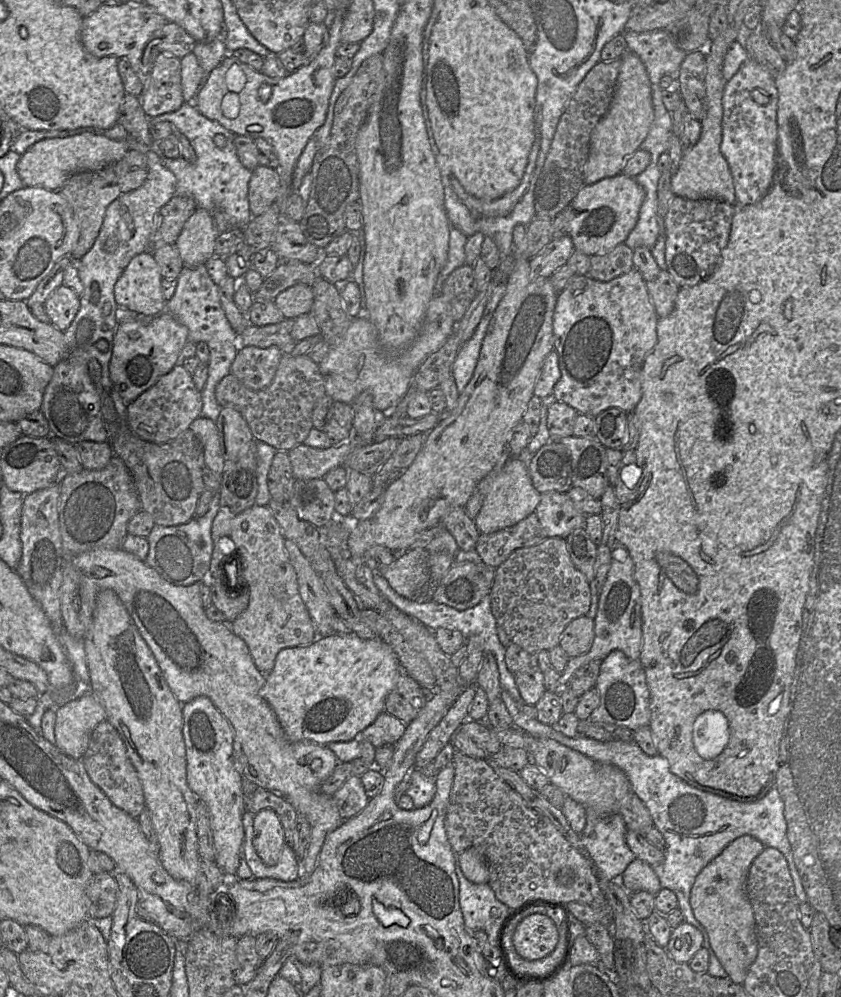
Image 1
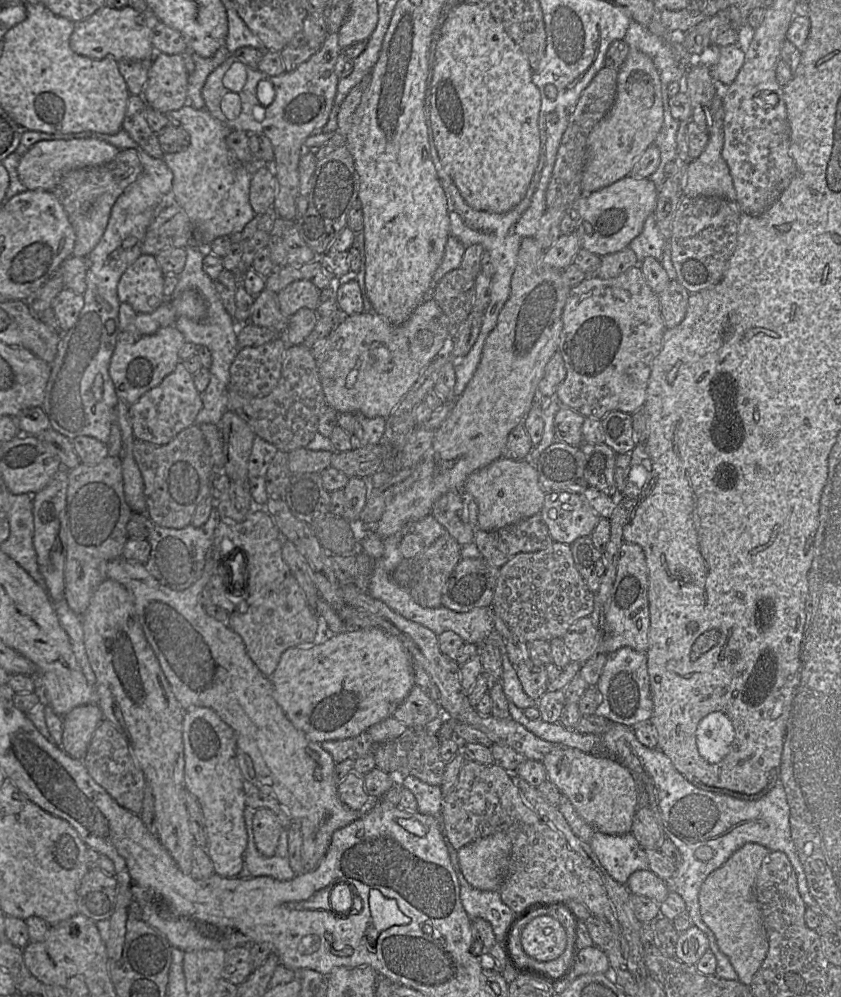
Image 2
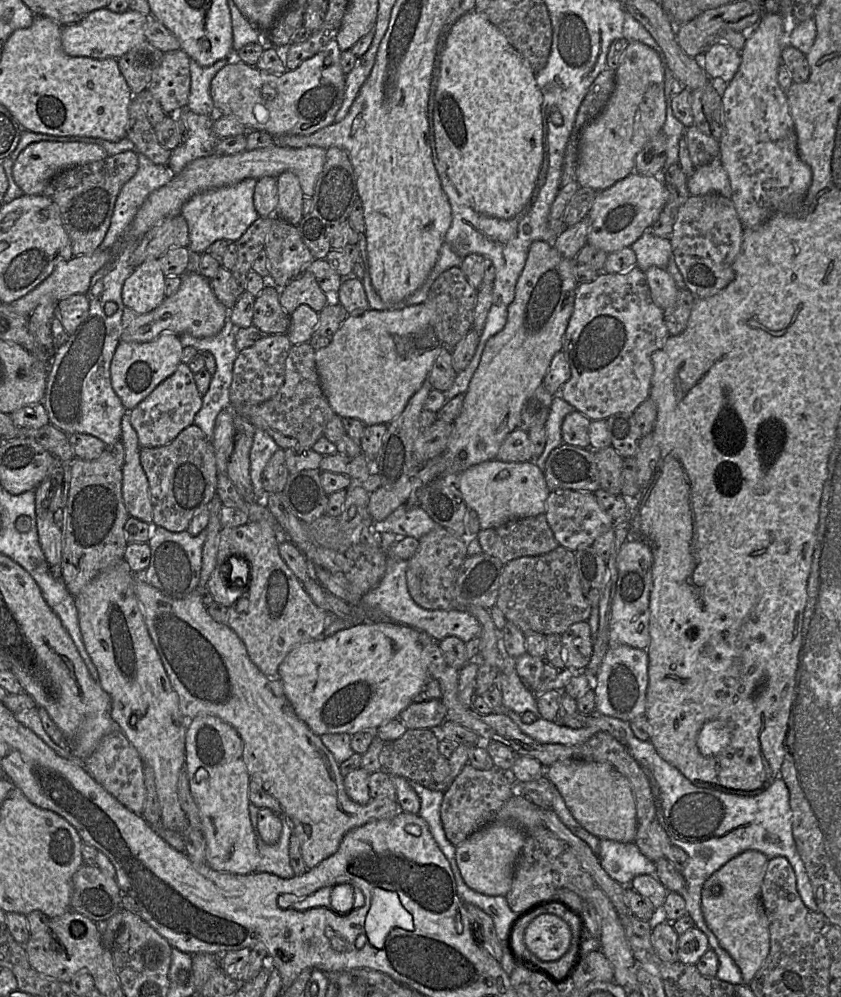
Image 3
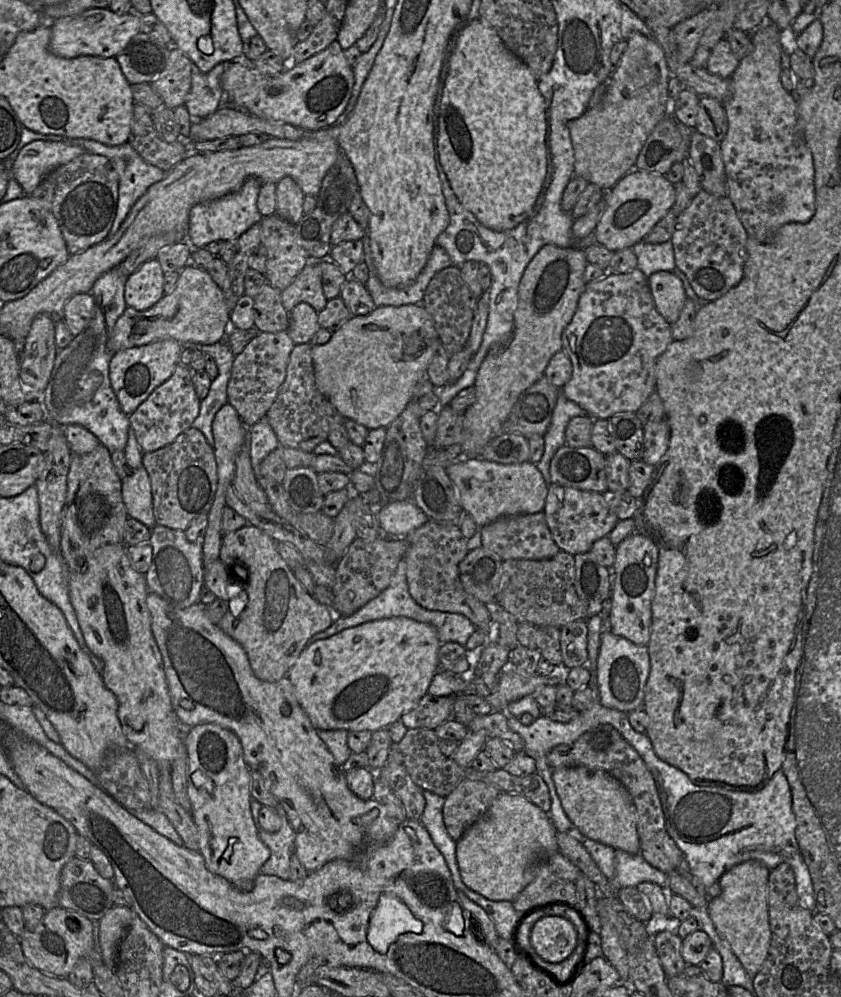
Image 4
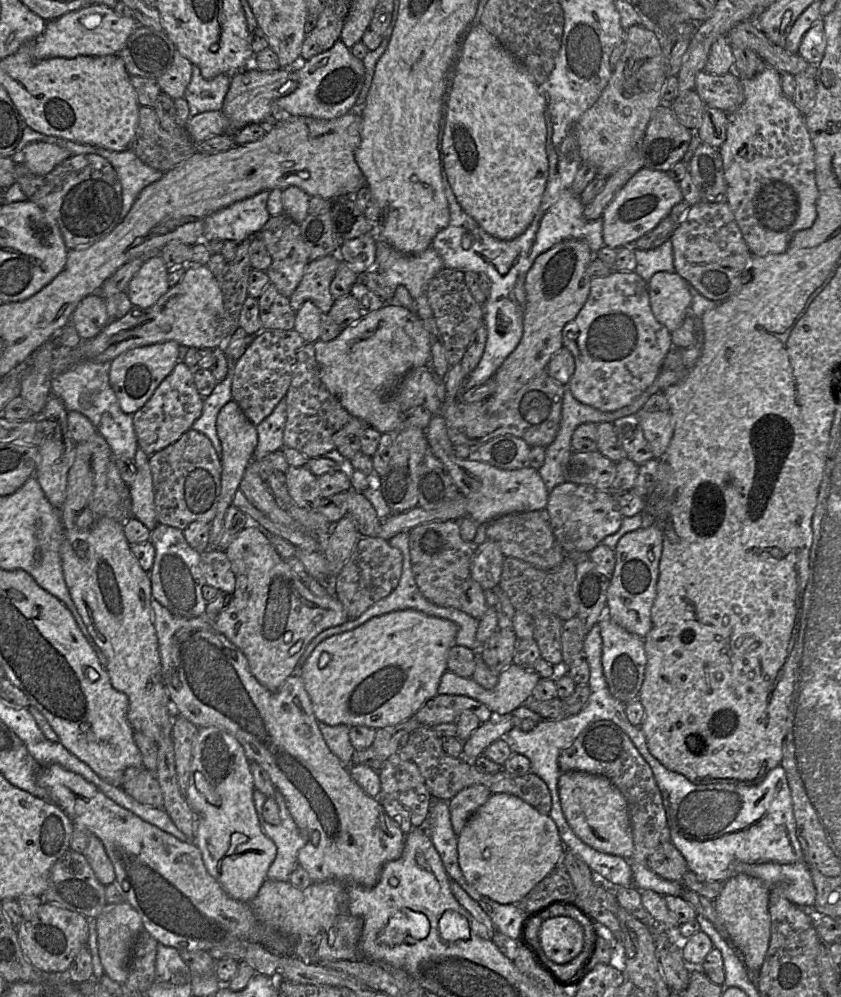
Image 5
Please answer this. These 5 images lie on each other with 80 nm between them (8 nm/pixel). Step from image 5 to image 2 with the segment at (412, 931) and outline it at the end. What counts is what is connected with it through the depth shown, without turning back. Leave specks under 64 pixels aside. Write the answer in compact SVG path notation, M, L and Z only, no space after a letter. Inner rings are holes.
M377 889L370 891L369 903L372 923L367 929L366 936L372 945L374 945L382 931L394 925L407 925L411 921L411 919L399 909L395 899L385 897Z

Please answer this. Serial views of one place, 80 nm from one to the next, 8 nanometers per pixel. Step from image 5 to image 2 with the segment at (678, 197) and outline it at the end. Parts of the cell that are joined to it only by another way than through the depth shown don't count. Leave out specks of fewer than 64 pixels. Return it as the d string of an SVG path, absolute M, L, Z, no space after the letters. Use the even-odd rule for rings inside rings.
M627 175L613 184L592 193L583 193L583 214L576 228L581 248L588 250L600 257L612 254L629 247L629 243L640 234L646 218L654 213L658 192L655 184L649 177L635 177Z

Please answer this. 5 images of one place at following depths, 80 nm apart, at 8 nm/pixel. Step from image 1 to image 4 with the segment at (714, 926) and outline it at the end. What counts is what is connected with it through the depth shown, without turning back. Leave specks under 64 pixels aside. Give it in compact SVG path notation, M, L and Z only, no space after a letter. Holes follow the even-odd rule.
M748 860L727 870L718 880L721 893L707 902L708 914L718 935L725 940L733 953L740 960L750 978L760 971L767 958L771 942L768 913L768 877L770 870L760 861Z

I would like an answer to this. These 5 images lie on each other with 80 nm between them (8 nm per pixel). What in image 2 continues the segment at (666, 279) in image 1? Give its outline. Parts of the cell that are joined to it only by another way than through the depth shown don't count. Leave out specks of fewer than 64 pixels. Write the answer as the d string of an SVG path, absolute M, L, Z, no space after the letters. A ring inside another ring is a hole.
M671 280L657 295L666 329L678 326L684 319L690 293L677 280Z

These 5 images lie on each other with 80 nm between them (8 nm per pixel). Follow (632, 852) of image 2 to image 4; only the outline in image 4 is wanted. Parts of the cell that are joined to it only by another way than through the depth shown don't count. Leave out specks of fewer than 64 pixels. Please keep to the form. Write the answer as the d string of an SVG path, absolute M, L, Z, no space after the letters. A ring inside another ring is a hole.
M616 849L614 858L615 874L610 881L615 885L615 888L636 888L641 882L652 882L667 891L667 874L651 866L640 852L630 854L623 850Z

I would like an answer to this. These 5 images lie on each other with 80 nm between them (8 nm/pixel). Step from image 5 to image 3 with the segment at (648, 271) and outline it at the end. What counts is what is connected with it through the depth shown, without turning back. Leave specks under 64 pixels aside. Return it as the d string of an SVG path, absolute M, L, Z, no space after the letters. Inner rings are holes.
M651 226L630 247L636 254L636 266L643 272L651 266L666 269L673 255L670 240L653 234Z

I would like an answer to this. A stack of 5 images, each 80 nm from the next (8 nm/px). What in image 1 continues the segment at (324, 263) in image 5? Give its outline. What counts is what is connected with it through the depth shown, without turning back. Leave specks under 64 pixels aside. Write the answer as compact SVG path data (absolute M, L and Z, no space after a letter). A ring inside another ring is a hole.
M298 283L279 293L273 301L285 318L295 319L311 311L313 299L311 286Z

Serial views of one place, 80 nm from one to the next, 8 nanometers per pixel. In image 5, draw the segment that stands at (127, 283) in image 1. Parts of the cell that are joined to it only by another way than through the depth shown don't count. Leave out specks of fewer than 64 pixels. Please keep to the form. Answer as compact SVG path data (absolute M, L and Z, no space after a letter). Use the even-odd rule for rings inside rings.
M160 255L147 259L127 286L131 304L142 309L155 304L170 288L168 272Z

